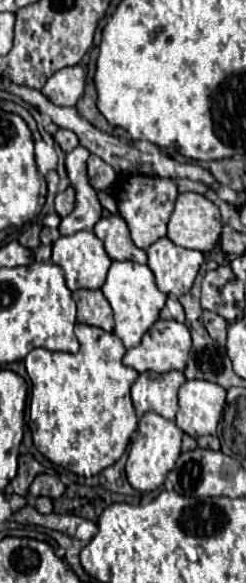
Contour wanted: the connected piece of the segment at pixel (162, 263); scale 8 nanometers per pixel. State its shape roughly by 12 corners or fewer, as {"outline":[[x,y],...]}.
{"outline":[[162,237],[146,249],[162,293],[190,291],[204,255]]}

